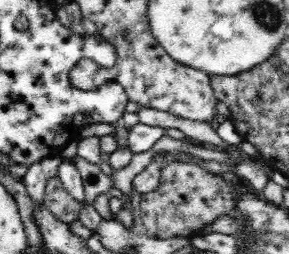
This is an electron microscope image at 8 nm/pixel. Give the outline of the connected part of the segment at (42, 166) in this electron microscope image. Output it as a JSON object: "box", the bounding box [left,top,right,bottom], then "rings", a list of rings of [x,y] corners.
{"box":[21,157,62,204],"rings":[[[60,157],[44,158],[27,169],[21,182],[24,184],[32,200],[44,204],[43,195],[47,187],[47,182],[52,177],[59,177],[58,165],[60,163],[62,163],[62,158]]]}

